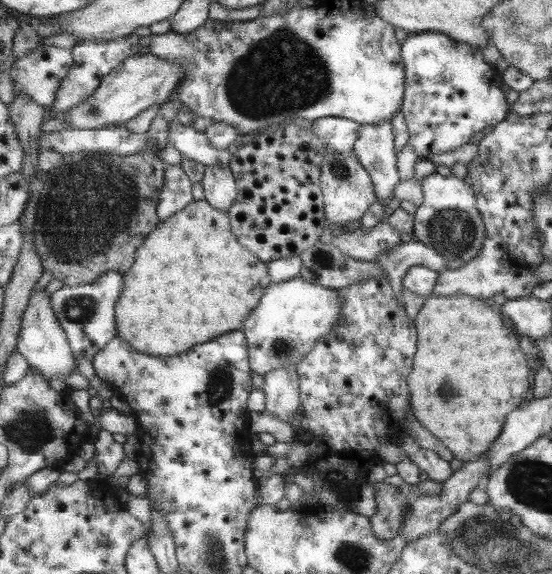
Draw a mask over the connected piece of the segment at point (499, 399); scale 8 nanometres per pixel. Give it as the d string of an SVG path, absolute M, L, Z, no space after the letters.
M433 294L433 296L427 297L424 300L424 305L415 317L419 334L419 354L415 358L415 370L413 370L410 378L412 412L416 420L420 424L423 424L427 430L431 430L437 436L437 439L453 453L454 458L464 461L465 464L470 463L481 459L483 454L488 452L502 433L503 424L507 420L507 414L513 412L525 400L525 394L529 390L529 382L527 382L529 370L525 366L523 354L519 352L515 334L507 328L507 324L503 324L503 316L499 316L497 312L493 312L493 308L496 307L489 308L483 299L475 299L465 294L457 294L451 297L441 297Z

